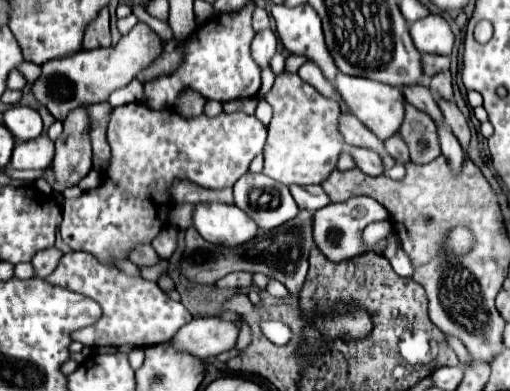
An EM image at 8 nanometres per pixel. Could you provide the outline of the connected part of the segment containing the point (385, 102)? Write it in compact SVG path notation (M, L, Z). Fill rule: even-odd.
M337 74L335 82L333 82L337 94L341 96L343 104L349 108L349 112L353 116L357 116L379 140L387 140L391 138L403 120L403 94L399 88L393 88L389 84L383 82L375 82L375 80L367 80L367 78L359 78L359 76L347 76L347 74Z

